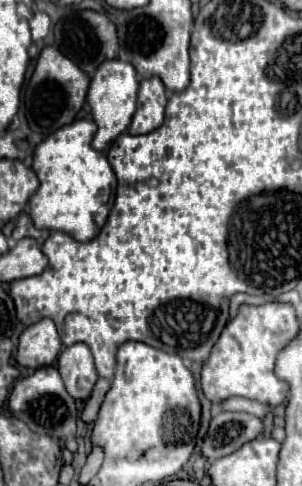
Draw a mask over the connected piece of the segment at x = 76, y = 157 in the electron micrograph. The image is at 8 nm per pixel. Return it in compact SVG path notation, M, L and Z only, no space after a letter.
M75 121L37 145L33 171L41 185L29 199L29 215L37 229L63 231L77 241L91 241L107 221L117 179L107 157L91 147L95 131L93 121Z

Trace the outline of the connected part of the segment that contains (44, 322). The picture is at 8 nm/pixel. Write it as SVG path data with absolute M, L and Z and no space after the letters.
M41 319L35 325L29 325L17 345L17 363L21 367L39 369L51 365L61 351L61 337L51 319Z

